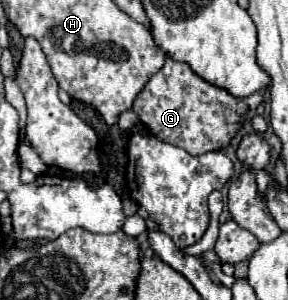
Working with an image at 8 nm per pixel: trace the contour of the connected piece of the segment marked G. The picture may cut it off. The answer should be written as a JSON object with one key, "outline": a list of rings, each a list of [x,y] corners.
{"outline":[[[166,57],[164,67],[144,85],[134,99],[132,111],[160,141],[182,147],[190,155],[224,149],[240,129],[248,105],[200,79],[186,63]]]}

